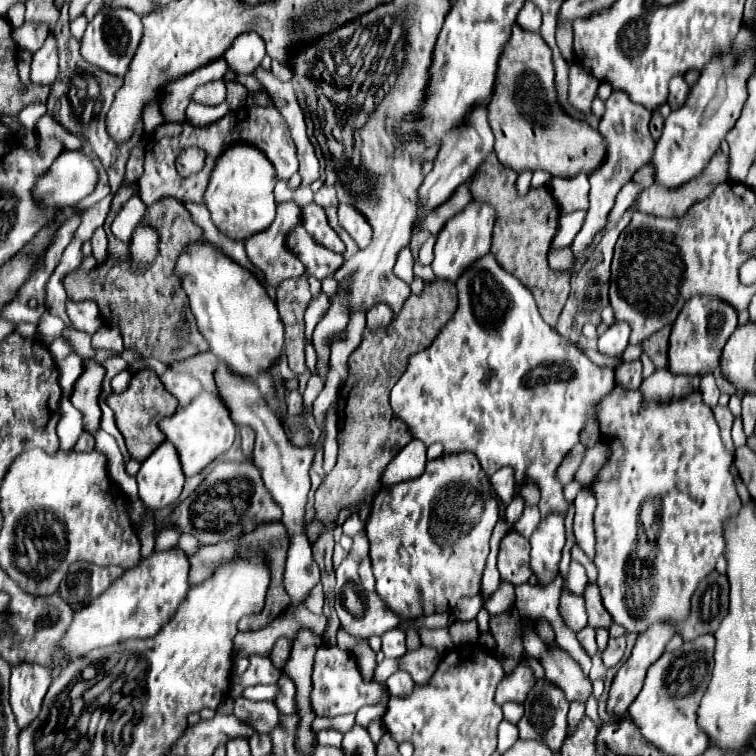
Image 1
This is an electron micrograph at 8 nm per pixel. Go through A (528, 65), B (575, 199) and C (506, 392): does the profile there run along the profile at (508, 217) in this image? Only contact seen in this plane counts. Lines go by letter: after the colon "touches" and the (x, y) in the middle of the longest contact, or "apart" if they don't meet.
A: touches (500, 161)
B: touches (557, 203)
C: touches (525, 286)

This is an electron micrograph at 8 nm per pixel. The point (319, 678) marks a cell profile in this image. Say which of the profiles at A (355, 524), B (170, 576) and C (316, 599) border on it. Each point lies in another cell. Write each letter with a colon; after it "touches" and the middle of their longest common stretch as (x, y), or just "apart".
A: apart
B: apart
C: apart

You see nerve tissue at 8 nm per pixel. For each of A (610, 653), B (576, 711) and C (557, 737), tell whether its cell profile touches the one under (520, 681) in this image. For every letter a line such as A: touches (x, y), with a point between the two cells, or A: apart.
A: apart
B: apart
C: touches (528, 691)

